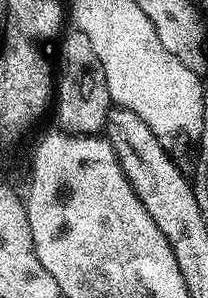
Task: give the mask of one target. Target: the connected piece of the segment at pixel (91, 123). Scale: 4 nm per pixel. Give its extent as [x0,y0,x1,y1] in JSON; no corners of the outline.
[54,30,113,136]

